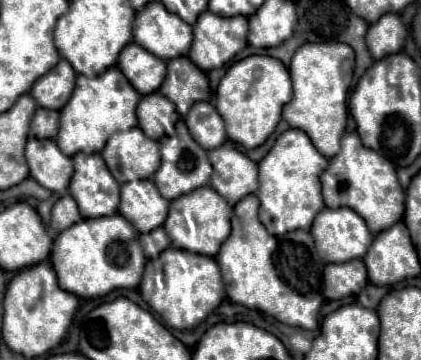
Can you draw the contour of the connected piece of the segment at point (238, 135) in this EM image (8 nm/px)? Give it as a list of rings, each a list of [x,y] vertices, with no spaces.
[[[248,56],[234,62],[216,90],[216,110],[224,120],[232,142],[252,150],[274,132],[282,116],[282,106],[292,98],[292,84],[286,66],[272,56]]]

